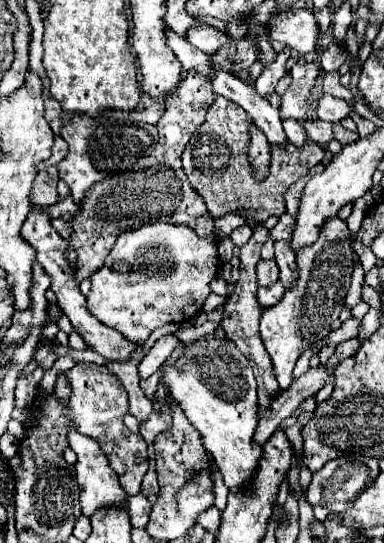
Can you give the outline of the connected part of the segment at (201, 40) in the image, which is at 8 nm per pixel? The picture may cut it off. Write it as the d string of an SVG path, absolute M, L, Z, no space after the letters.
M197 25L197 27L189 29L185 39L207 55L213 55L219 47L223 47L231 41L231 37L227 33L223 33L215 27L209 27L209 25Z

